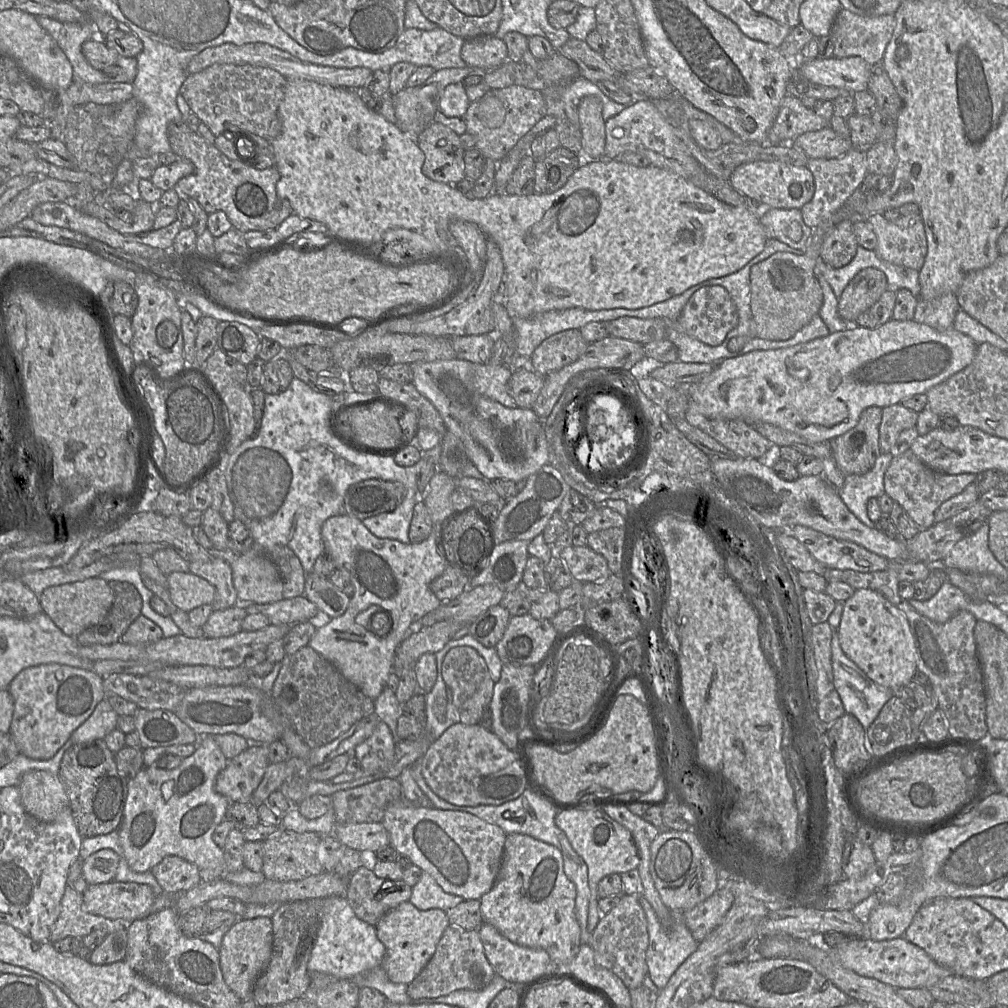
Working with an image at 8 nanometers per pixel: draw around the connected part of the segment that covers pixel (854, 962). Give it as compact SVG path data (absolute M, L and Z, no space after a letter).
M903 937L891 940L874 941L870 938L855 938L846 944L831 949L831 958L844 968L894 988L930 987L953 973L938 965L924 950Z

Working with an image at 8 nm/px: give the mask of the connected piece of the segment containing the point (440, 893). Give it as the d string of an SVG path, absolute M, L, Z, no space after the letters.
M427 872L422 873L419 881L412 887L409 902L419 910L431 908L447 911L463 902L461 896L446 893Z

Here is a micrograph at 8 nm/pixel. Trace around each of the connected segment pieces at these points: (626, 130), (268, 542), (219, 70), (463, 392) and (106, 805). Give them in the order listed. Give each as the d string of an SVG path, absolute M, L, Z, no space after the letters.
M634 100L619 114L605 122L605 152L608 160L615 159L625 151L644 155L650 165L673 172L707 192L707 171L692 156L683 141L674 133L650 100Z
M293 378L289 387L282 393L279 394L265 394L265 402L264 402L264 411L262 415L261 426L258 432L258 435L255 439L248 439L244 441L234 452L230 455L227 466L224 469L224 474L227 482L228 493L230 499L233 503L234 517L235 519L240 520L244 523L244 525L249 529L252 537L253 537L253 547L251 549L257 551L263 551L266 547L274 547L277 545L283 545L289 547L295 555L299 558L303 569L306 573L313 572L314 564L317 558L324 553L324 542L321 535L321 527L323 523L332 516L336 516L343 513L343 504L344 504L344 496L347 490L354 484L357 484L364 480L369 479L379 479L385 481L397 481L404 485L406 489L406 495L401 502L400 505L396 507L392 512L382 513L373 517L365 518L362 520L363 524L367 527L367 529L379 538L388 538L398 540L402 543L411 543L409 540L409 527L413 515L413 509L416 504L420 500L419 491L417 487L417 475L422 467L425 466L425 458L432 458L433 462L437 465L438 469L438 460L441 451L441 445L438 444L434 448L422 452L421 459L414 464L413 466L402 467L395 463L395 460L392 456L376 456L369 454L358 453L344 444L342 444L337 438L335 438L328 430L326 425L326 419L331 411L331 398L330 396L319 393L311 389L306 383L301 381L298 378Z
M213 64L200 72L188 74L179 93L215 137L227 131L266 139L271 122L278 117L277 110L286 84L287 78L272 68L250 64Z
M454 358L409 365L416 389L438 410L447 431L463 442L469 460L484 477L518 482L549 463L544 419L532 408L508 408L479 393L473 385L475 364Z
M104 739L69 747L60 764L59 778L69 798L77 830L83 839L106 835L119 829L128 794L128 779L119 773L115 754Z

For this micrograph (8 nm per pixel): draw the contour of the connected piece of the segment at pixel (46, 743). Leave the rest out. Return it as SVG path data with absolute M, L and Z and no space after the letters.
M58 663L40 664L23 669L12 680L8 689L14 701L9 733L20 754L35 760L54 757L72 733L91 716L98 703L105 698L103 682L104 678L89 669Z

